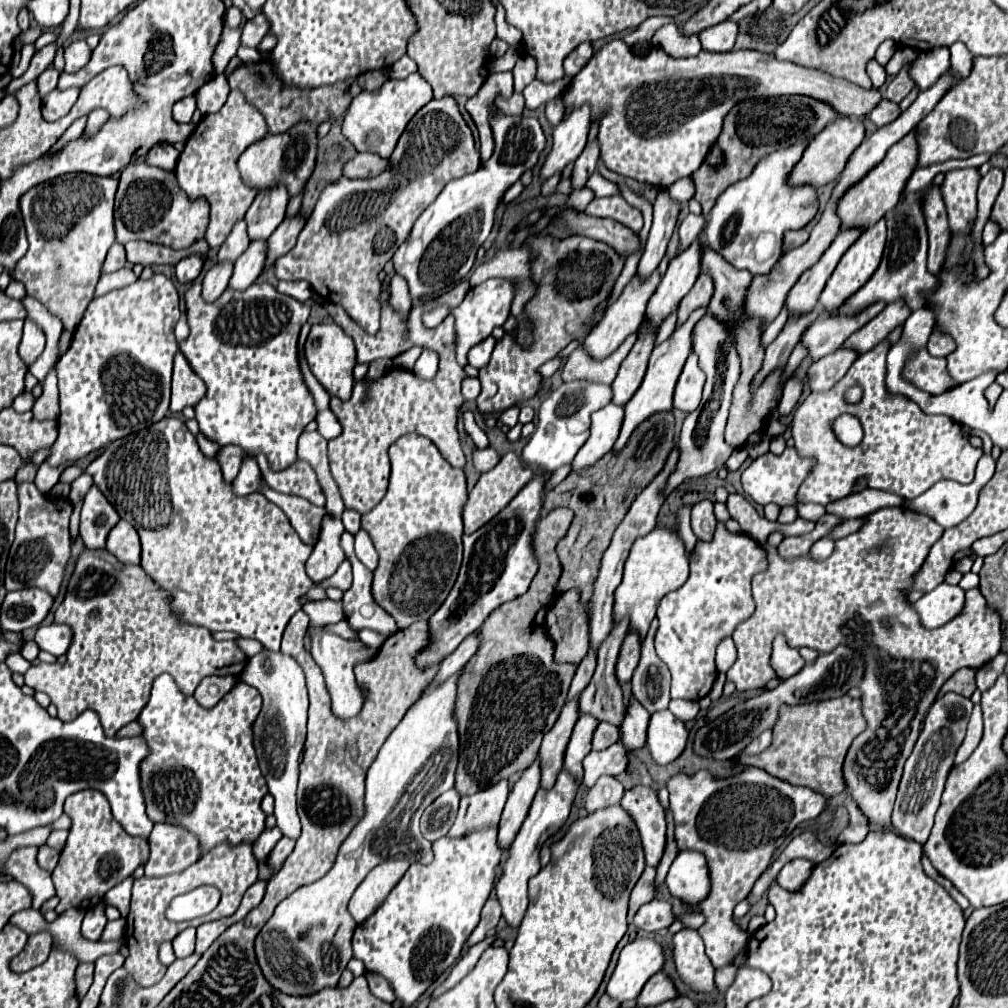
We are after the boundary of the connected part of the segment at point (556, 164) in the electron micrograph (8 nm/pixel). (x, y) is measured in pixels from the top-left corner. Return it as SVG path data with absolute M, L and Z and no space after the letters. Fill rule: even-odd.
M588 106L576 108L574 112L564 116L564 120L554 130L552 148L540 168L540 182L546 182L556 172L562 172L568 164L572 164L578 158L578 154L582 154L588 136L588 124L590 124Z

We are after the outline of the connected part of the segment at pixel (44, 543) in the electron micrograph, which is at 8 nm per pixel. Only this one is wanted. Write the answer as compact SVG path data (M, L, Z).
M34 482L19 483L19 511L18 524L16 524L16 540L10 548L10 564L6 572L6 590L20 590L20 588L44 588L52 596L58 594L60 584L62 584L62 574L64 574L64 564L70 556L70 514L72 514L72 504L68 498L48 498L37 488Z

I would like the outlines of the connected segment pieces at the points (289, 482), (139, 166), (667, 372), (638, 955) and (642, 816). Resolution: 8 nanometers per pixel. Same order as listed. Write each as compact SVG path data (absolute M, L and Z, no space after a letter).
M258 454L256 461L265 482L276 492L302 496L302 498L318 504L318 506L324 506L326 500L324 500L322 488L316 480L314 470L310 468L310 464L306 464L302 460L296 460L294 466L282 470L282 472L272 472L263 454Z
M144 162L128 164L122 170L114 208L116 240L120 244L142 238L146 242L156 242L170 246L174 250L182 250L192 246L196 240L204 238L208 218L210 218L208 200L206 198L190 200L176 184L172 172L166 172L156 166L146 166Z
M706 308L694 310L694 312L690 314L690 318L688 318L678 330L674 330L674 334L672 334L666 342L662 342L660 346L656 346L656 348L652 350L650 362L648 362L648 370L646 370L646 376L644 376L644 382L642 382L640 390L638 390L638 392L630 398L630 402L624 406L624 422L622 422L620 436L618 436L618 440L616 440L614 448L612 448L614 452L620 452L620 450L626 446L630 434L632 434L644 420L648 420L650 416L654 416L654 414L658 414L658 412L670 412L670 410L672 410L672 392L674 392L676 380L678 380L678 376L680 376L680 372L682 372L682 366L684 366L684 362L686 362L686 358L688 358L688 354L690 354L690 350L692 350L692 346L690 346L690 334L692 334L694 324L702 318L704 312L706 312Z
M636 938L632 940L630 944L626 944L620 952L620 958L618 958L618 966L606 986L606 994L618 1002L624 1002L624 1000L634 1000L644 982L654 974L654 972L660 972L662 970L662 964L664 964L664 954L662 954L662 946L652 940L652 938Z
M634 786L624 792L620 806L632 816L638 826L646 864L658 866L666 844L666 820L656 790L646 786Z

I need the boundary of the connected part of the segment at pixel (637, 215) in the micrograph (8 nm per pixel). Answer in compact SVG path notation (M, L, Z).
M610 196L610 198L594 198L586 212L590 216L600 216L600 218L612 218L618 220L634 230L642 230L642 212L638 208L632 208L622 196Z

